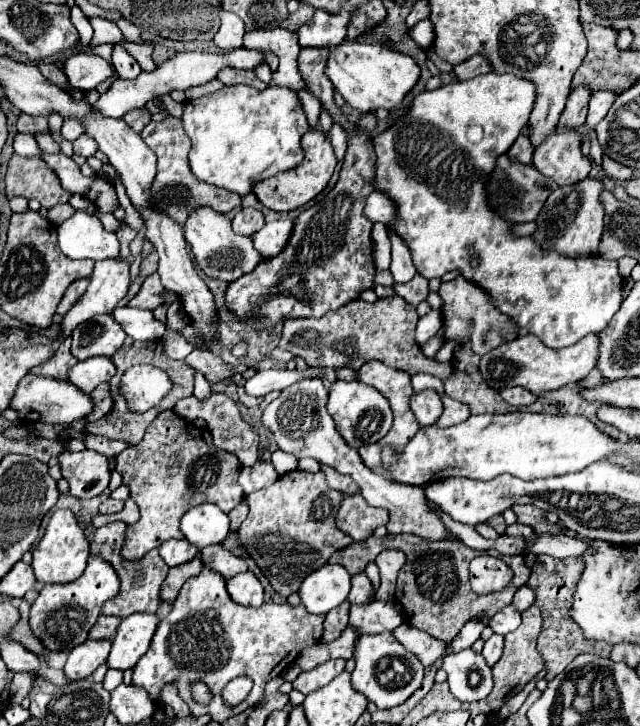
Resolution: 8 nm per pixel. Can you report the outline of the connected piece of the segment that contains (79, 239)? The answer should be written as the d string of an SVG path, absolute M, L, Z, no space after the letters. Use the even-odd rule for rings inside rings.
M77 210L69 220L57 226L59 246L65 256L81 260L117 260L119 240L113 232L107 232L99 218L89 212Z

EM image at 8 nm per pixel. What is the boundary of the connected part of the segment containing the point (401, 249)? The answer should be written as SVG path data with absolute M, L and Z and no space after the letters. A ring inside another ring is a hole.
M393 234L389 238L391 238L391 244L393 244L393 262L391 262L389 270L391 270L397 284L409 282L417 274L413 262L409 260L409 250L405 250L405 244L399 242L399 238L395 238Z

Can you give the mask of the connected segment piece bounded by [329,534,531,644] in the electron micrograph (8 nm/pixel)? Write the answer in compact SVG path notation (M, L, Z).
M399 534L399 536L383 536L383 538L367 538L361 544L351 544L347 548L337 550L329 562L331 564L341 564L343 568L347 568L347 572L351 576L359 574L365 570L365 566L369 562L373 562L377 558L377 554L385 548L399 548L407 554L407 562L399 572L397 578L397 590L395 590L395 600L401 604L409 624L413 624L419 630L429 632L433 638L449 644L465 626L465 622L469 622L475 616L481 616L485 620L489 620L497 610L501 610L503 606L511 604L515 590L519 590L521 586L527 584L531 570L525 566L525 558L523 556L507 556L507 566L513 570L513 580L509 584L509 588L501 590L501 592L493 592L487 596L477 596L471 586L469 586L469 562L475 556L481 556L483 552L479 550L471 550L467 548L463 542L423 542L413 534Z

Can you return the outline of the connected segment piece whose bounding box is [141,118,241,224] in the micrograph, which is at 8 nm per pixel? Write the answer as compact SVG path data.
M165 118L161 122L149 122L143 128L141 138L157 154L157 168L159 168L159 172L157 172L157 178L153 182L153 196L159 196L157 210L161 210L165 214L171 214L173 220L183 224L187 214L189 214L189 210L193 210L195 206L211 206L217 212L229 214L229 212L233 212L241 204L241 196L239 194L233 194L233 192L227 192L227 190L217 188L213 184L201 182L189 170L189 164L187 164L189 138L185 138L183 126L181 126L179 118Z

